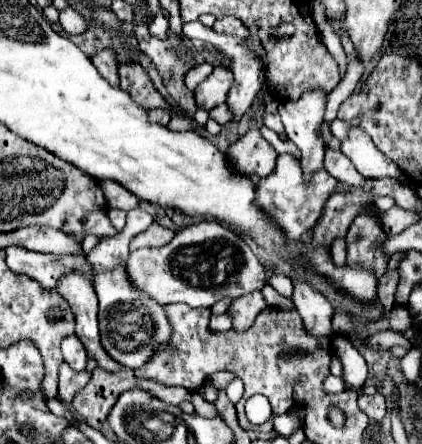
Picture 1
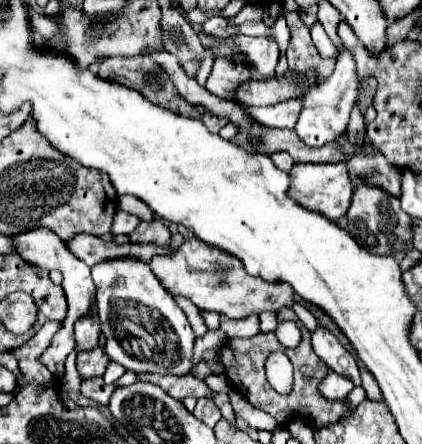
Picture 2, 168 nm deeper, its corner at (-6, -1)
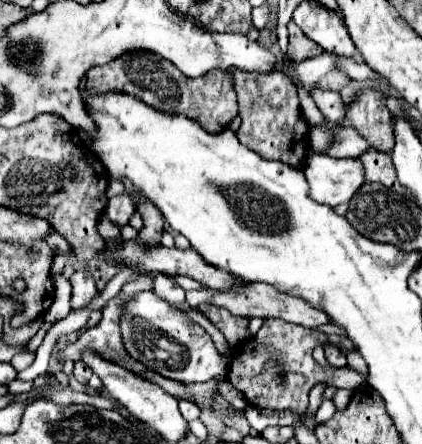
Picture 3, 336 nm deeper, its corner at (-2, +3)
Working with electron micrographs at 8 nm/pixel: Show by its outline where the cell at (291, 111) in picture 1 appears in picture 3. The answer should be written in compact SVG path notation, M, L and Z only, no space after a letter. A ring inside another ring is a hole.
M301 1L301 5L293 11L293 21L323 49L331 49L335 55L341 57L355 57L357 49L337 13L317 9L307 1Z

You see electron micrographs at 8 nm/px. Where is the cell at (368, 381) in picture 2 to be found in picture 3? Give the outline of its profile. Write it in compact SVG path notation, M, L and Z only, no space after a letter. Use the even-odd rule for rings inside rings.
M355 349L347 353L347 367L351 367L353 371L357 371L357 373L361 373L361 375L367 375L367 365L365 365L365 361L359 357L359 353L355 353Z

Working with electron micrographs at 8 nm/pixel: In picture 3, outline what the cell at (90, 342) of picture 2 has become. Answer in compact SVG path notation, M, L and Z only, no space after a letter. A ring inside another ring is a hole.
M75 271L71 275L71 285L73 285L73 297L71 297L71 307L73 309L85 309L89 305L89 301L97 295L97 287L95 281L89 273L83 271Z

